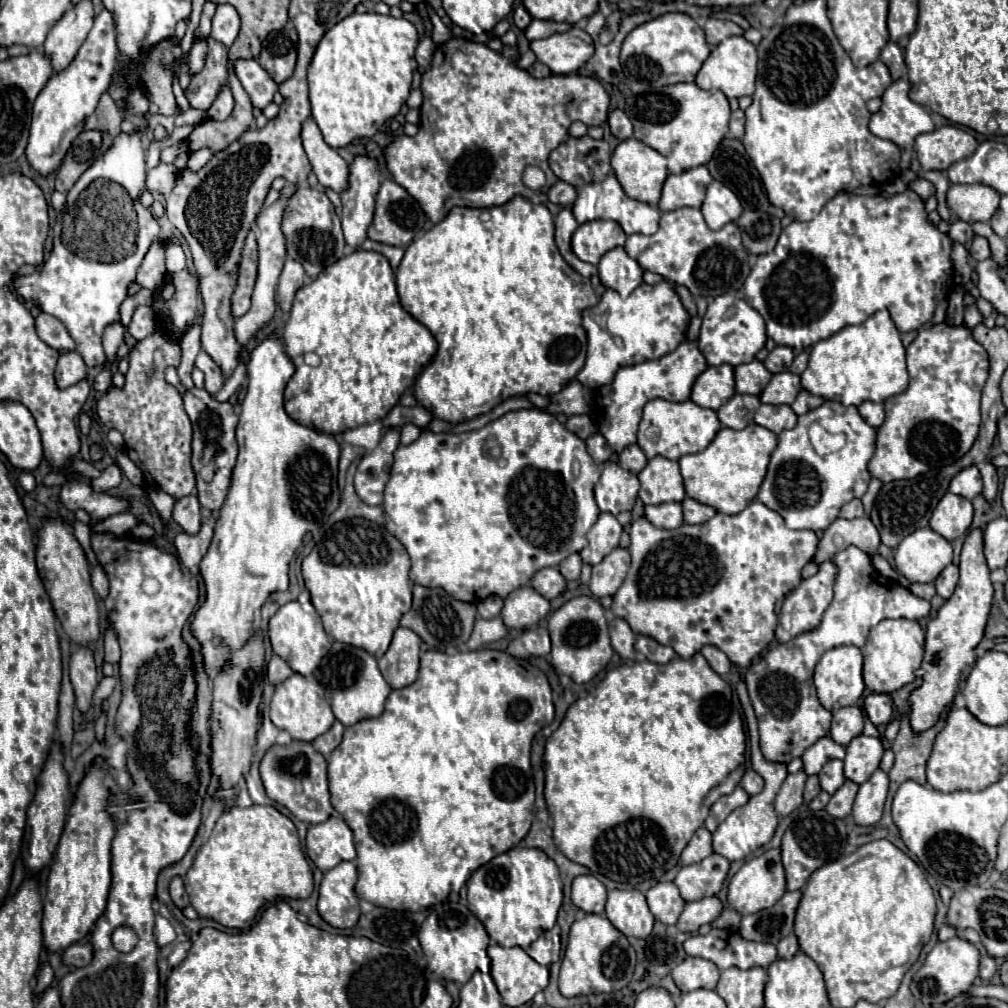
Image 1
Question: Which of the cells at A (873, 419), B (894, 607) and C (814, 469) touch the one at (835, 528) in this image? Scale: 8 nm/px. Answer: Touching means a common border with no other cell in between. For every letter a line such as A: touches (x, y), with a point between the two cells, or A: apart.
A: apart
B: touches (846, 546)
C: touches (830, 523)

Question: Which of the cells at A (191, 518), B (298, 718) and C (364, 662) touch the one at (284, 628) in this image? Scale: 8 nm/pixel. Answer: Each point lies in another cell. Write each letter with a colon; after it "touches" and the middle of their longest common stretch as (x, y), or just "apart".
A: apart
B: touches (302, 675)
C: touches (321, 658)

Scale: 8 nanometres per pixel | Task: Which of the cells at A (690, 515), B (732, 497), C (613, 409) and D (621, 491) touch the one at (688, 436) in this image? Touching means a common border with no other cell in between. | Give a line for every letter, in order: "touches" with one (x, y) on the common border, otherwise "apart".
A: apart
B: touches (701, 450)
C: touches (650, 400)
D: apart

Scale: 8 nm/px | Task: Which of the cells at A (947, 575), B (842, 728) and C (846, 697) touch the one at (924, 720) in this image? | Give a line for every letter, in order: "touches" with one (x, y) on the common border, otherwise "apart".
A: touches (956, 583)
B: apart
C: apart

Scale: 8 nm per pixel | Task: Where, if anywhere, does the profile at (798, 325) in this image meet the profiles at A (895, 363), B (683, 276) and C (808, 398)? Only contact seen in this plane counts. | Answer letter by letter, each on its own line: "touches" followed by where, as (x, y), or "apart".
A: touches (861, 322)
B: touches (748, 275)
C: apart

